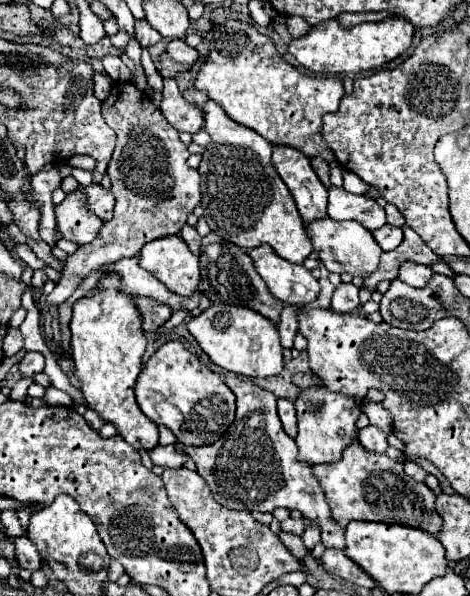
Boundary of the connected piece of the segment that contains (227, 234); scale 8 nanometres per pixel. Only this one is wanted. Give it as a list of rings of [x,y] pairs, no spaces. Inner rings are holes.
[[[213,100],[205,104],[203,130],[211,136],[211,146],[205,148],[199,164],[201,206],[209,228],[243,250],[269,244],[281,258],[301,264],[313,246],[303,232],[303,220],[291,192],[271,164],[271,142],[231,120]]]

